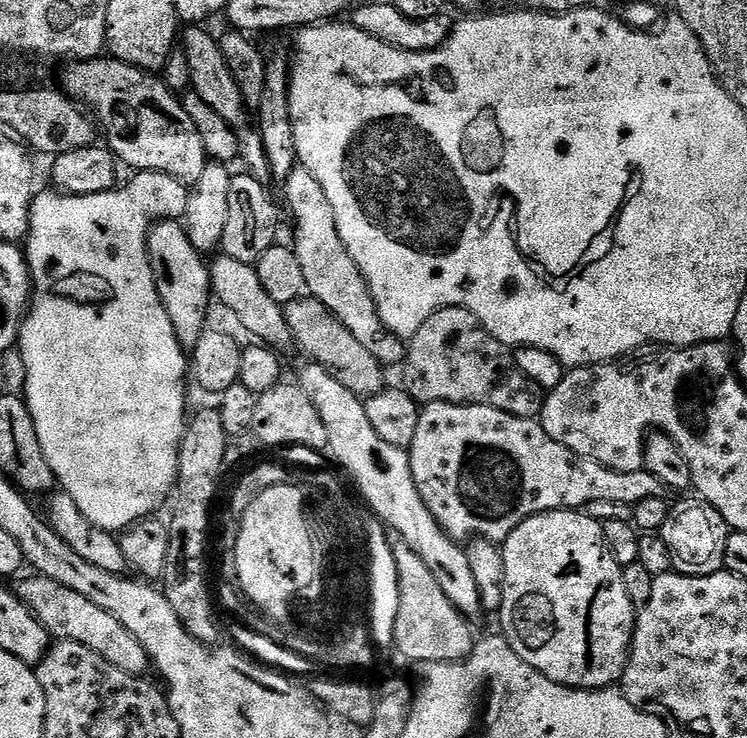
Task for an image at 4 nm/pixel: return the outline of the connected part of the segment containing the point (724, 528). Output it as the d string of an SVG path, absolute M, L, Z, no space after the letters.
M699 498L673 503L668 509L666 522L658 535L670 550L672 572L682 576L709 576L725 571L726 542L729 534L728 523L714 510L714 506L705 504Z

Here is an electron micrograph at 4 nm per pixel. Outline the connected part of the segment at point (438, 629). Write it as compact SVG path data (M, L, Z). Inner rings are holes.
M403 542L392 544L394 561L398 572L398 616L394 622L393 638L395 651L400 651L416 666L425 664L456 664L465 660L472 652L474 635L469 621L446 598L442 586L434 578L434 573L426 567L426 562L410 550Z

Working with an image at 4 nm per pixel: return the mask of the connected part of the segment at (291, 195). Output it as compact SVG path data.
M299 166L292 169L284 181L284 200L288 203L288 212L296 223L296 241L294 247L298 254L298 263L302 265L305 289L311 299L322 302L370 354L379 360L381 365L396 364L405 359L406 344L401 337L393 336L385 328L376 313L376 303L368 289L368 283L358 270L354 258L346 250L342 238L338 234L338 226L334 222L334 210L330 206L330 198L326 198L326 190L322 190L322 182L310 174L310 170Z

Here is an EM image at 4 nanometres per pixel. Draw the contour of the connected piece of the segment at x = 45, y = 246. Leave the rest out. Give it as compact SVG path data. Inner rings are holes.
M136 172L133 177L124 189L121 187L102 194L68 196L64 192L47 190L48 192L37 191L33 195L26 237L28 272L32 275L32 299L24 314L24 323L20 325L18 341L18 349L26 368L22 399L28 405L34 426L38 430L38 442L42 442L42 454L46 454L46 462L50 462L50 470L56 475L56 483L66 494L70 494L78 510L82 510L90 523L103 532L113 534L120 534L140 520L151 517L163 500L165 503L176 483L178 454L186 427L184 376L186 380L190 372L189 357L178 342L176 331L170 322L170 314L166 314L166 306L156 289L146 250L148 230L155 221L180 220L183 217L189 185L178 182L178 178L170 178L170 174L157 172Z

